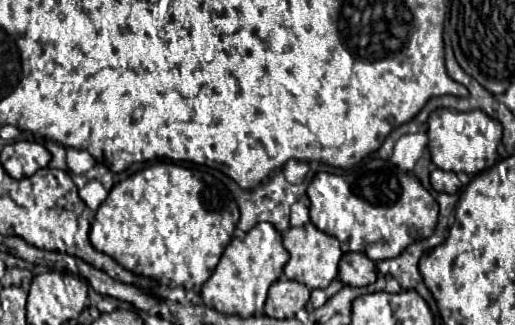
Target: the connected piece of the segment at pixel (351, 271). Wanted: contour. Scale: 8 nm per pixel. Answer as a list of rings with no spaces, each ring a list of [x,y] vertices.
[[[346,252],[338,266],[338,278],[348,286],[368,286],[376,280],[376,266],[364,252]]]

